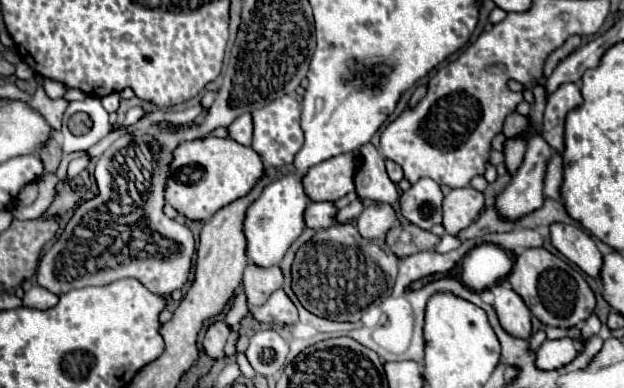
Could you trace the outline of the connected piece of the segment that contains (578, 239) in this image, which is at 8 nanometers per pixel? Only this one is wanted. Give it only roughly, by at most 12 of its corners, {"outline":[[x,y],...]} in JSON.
{"outline":[[552,224],[554,248],[600,280],[604,258],[578,226]]}

